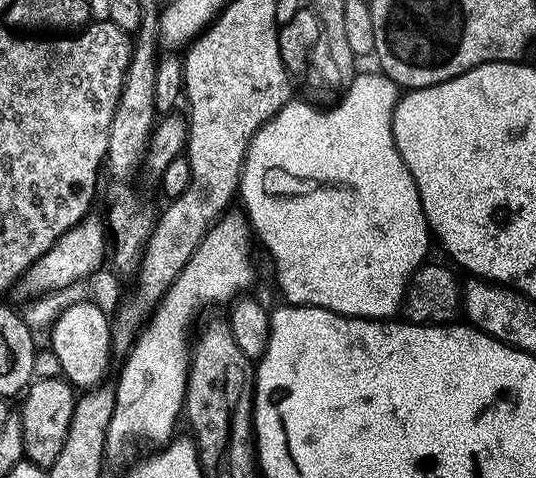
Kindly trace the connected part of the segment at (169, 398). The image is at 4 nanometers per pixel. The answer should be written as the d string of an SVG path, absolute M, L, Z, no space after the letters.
M225 212L212 223L206 236L198 244L198 248L188 263L180 269L170 289L160 299L150 321L136 335L135 343L123 359L124 367L120 370L120 379L114 382L116 403L114 416L108 425L107 449L120 450L132 438L157 438L160 444L167 443L173 437L172 429L176 421L181 421L184 408L184 390L188 386L188 367L190 365L190 338L188 342L188 325L192 317L203 306L216 306L219 302L231 303L237 296L243 295L244 290L252 282L252 242L254 231L248 225L243 213Z

